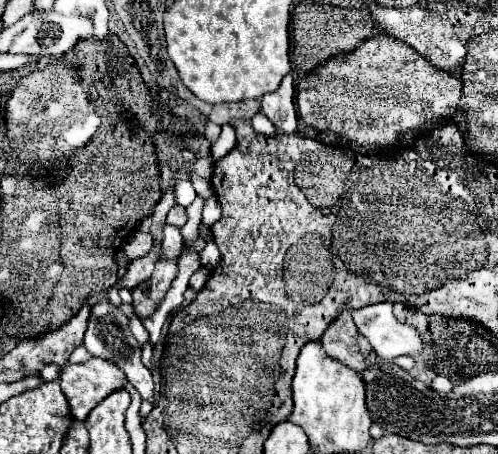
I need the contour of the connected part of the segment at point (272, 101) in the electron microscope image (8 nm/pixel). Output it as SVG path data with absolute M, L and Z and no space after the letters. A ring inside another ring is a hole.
M288 74L280 88L262 98L262 114L278 128L278 132L292 134L298 124L296 106L294 106L294 80Z

